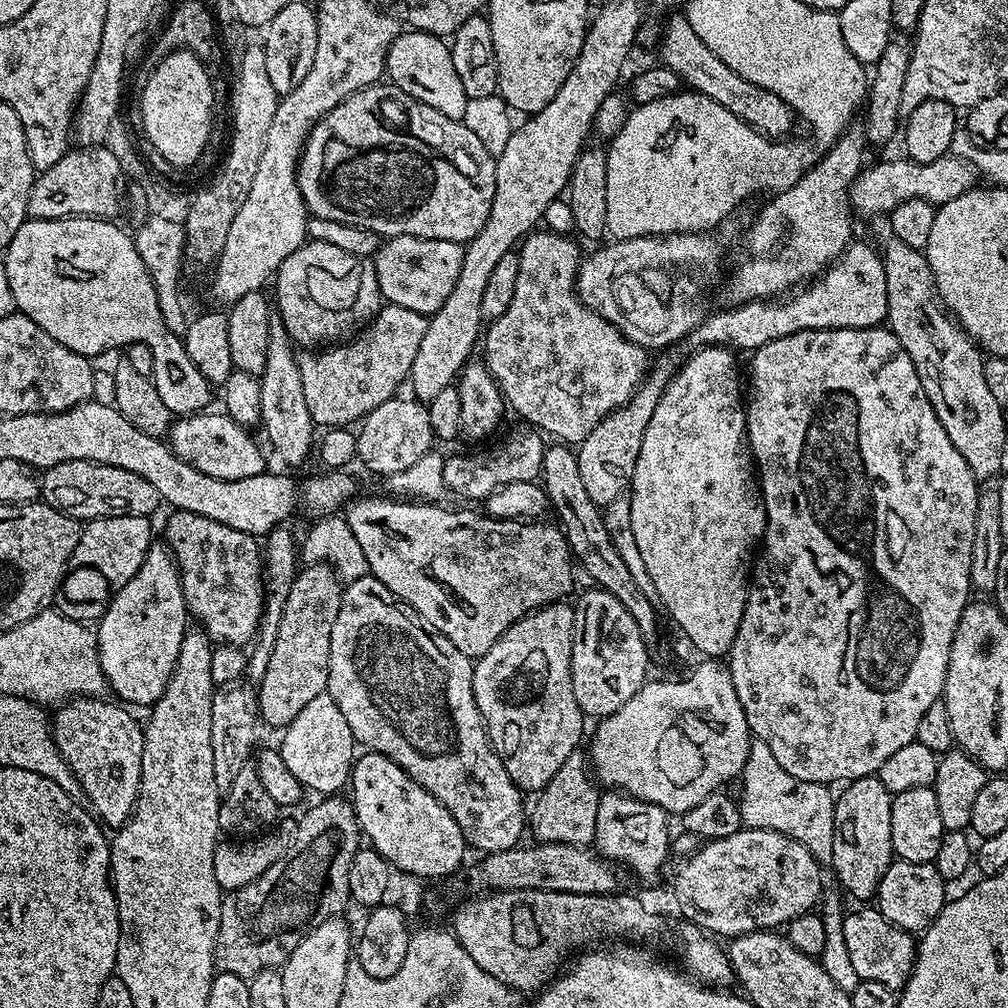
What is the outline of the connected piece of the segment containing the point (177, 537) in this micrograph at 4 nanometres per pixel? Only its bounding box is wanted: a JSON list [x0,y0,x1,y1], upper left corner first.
[167,510,266,646]

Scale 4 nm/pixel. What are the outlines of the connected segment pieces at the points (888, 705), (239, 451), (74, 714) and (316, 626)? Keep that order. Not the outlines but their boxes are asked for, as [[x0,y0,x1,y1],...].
[[726,327,980,785],[171,410,266,480],[50,696,144,830],[258,563,342,730]]

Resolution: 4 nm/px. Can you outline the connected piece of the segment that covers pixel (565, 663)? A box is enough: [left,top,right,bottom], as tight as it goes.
[472,603,584,794]

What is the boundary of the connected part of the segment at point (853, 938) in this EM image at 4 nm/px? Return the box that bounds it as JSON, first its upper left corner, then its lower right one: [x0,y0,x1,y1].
[844,906,917,993]

